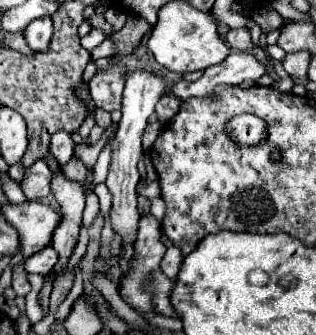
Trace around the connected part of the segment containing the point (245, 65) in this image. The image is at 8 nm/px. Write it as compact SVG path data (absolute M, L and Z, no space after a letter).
M233 52L221 64L207 68L199 80L177 82L173 86L173 94L181 100L189 100L193 96L203 98L211 96L213 88L219 84L241 84L245 80L261 78L265 72L265 64L259 62L251 52Z

